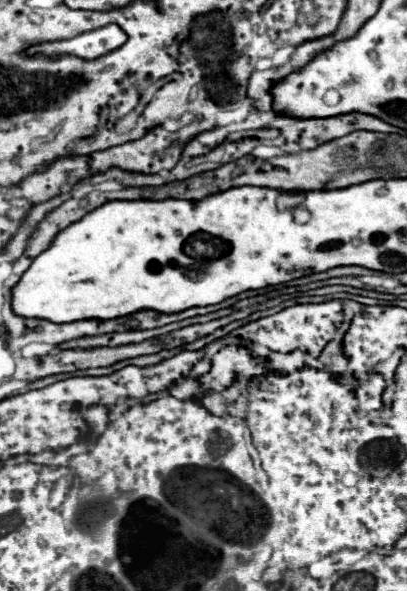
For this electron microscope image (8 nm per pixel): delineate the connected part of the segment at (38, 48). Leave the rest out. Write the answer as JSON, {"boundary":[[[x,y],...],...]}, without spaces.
{"boundary":[[[105,25],[87,33],[81,33],[73,39],[63,41],[43,41],[39,45],[31,45],[23,51],[23,55],[47,55],[47,57],[61,57],[61,55],[75,55],[87,61],[99,59],[115,49],[119,45],[127,43],[127,33],[119,25]]]}

